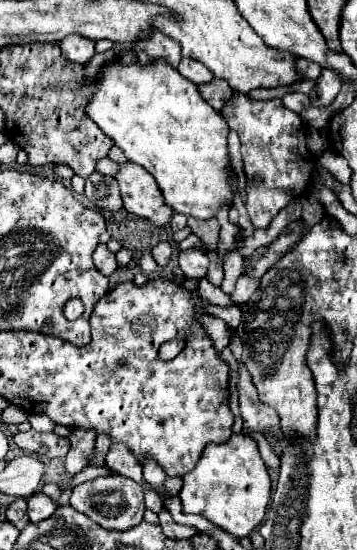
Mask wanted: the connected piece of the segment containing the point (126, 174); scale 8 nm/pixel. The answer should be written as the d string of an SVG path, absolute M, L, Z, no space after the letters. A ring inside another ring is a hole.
M126 163L120 165L116 181L120 183L124 209L128 213L148 219L158 227L170 223L174 211L164 203L160 189L156 187L156 181L152 179L152 175L148 175L148 171L136 167L136 163Z

